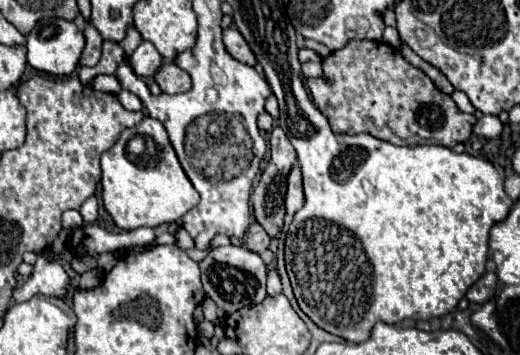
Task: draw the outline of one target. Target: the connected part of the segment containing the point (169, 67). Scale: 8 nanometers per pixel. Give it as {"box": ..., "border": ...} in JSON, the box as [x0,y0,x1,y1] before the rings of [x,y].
{"box":[156,62,192,94],"border":[[[166,62],[160,66],[160,70],[156,74],[156,82],[158,82],[160,90],[166,94],[186,92],[192,86],[190,76],[182,68],[178,68],[174,62]]]}

